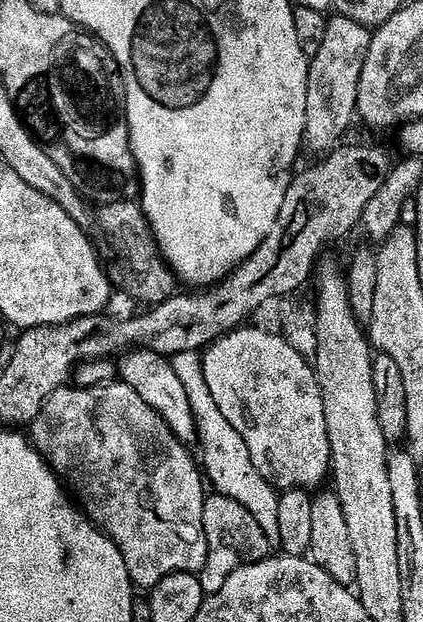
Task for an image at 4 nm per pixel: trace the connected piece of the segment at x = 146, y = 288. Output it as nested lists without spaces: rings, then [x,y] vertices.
[[[116,199],[112,202],[103,204],[98,215],[98,221],[103,233],[112,241],[119,239],[120,245],[127,257],[126,263],[131,267],[132,271],[126,275],[124,283],[124,291],[130,295],[134,300],[144,303],[143,305],[155,305],[160,302],[166,302],[169,297],[175,296],[178,291],[178,281],[173,270],[162,260],[157,248],[151,241],[152,234],[149,226],[145,224],[145,213],[142,212],[141,206],[137,202],[126,201],[130,199]]]

